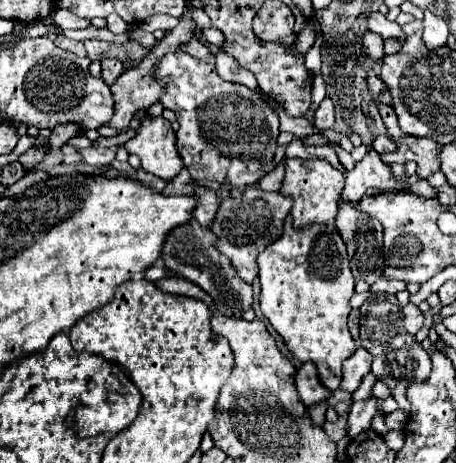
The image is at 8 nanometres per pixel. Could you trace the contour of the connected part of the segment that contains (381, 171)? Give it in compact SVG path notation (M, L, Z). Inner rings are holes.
M373 149L367 151L367 155L355 163L355 167L347 173L345 187L343 187L343 199L349 201L359 201L367 189L377 187L379 191L397 191L397 189L409 189L409 187L399 187L391 179L391 169L385 165Z

